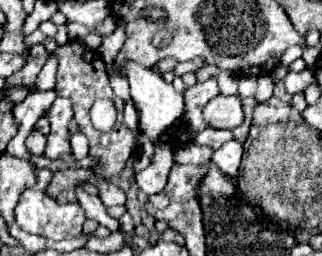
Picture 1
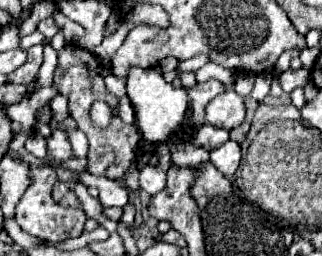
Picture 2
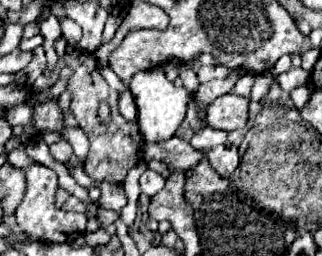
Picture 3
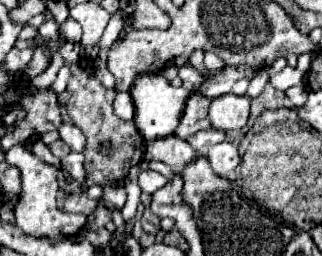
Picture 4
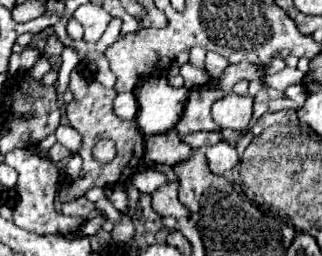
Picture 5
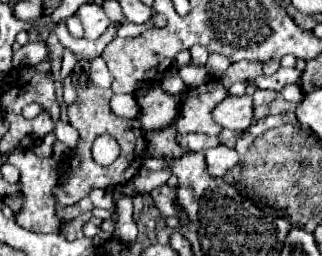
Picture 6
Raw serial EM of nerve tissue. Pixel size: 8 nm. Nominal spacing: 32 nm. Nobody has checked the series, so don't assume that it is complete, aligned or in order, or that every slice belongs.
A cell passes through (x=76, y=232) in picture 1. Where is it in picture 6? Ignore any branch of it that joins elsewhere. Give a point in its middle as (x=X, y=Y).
(x=38, y=175)

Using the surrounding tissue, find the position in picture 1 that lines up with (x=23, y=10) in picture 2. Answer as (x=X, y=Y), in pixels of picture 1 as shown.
(x=24, y=11)

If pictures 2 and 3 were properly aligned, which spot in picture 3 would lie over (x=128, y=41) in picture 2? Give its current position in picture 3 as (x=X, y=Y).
(x=126, y=41)

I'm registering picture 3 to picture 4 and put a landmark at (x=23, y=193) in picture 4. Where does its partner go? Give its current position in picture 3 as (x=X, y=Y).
(x=24, y=195)

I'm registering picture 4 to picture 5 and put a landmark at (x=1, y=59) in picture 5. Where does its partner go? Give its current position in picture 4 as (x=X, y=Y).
(x=1, y=56)

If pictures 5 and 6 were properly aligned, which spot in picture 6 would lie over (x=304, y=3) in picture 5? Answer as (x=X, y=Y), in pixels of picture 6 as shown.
(x=303, y=0)

